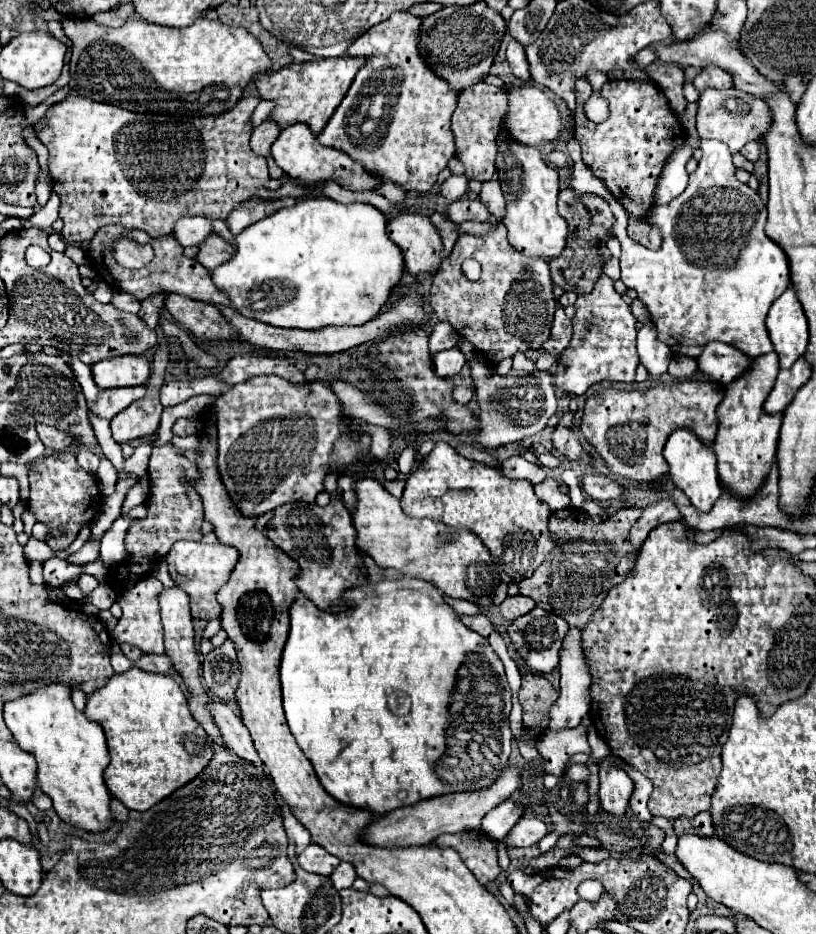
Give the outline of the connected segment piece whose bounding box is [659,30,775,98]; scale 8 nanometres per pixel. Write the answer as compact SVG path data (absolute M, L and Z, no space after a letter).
M711 30L691 42L683 42L683 44L673 44L673 46L665 46L661 48L659 52L659 58L663 62L673 62L673 64L679 64L679 66L695 66L695 68L705 68L705 66L719 66L723 70L727 70L733 78L733 84L735 88L742 92L751 94L757 98L763 98L765 94L770 94L775 91L775 86L763 78L755 66L751 66L751 60L741 52L741 46L739 46L739 38L735 40L725 40L727 34L723 30Z

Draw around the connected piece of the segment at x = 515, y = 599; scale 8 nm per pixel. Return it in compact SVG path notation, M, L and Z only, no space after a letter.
M517 594L517 596L507 596L507 598L501 602L499 608L501 608L501 614L503 614L507 620L515 620L515 618L527 614L529 610L533 610L533 608L535 608L535 602L533 602L533 598L529 598L529 596Z

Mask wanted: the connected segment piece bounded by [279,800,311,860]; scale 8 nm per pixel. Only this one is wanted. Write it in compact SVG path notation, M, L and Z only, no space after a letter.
M279 800L279 804L281 804L281 812L283 812L283 826L285 826L285 832L289 836L287 854L289 854L291 860L297 860L297 856L301 854L301 850L311 842L311 836L309 836L307 830L303 830L303 826L299 826L299 822L289 812L287 804L283 800Z

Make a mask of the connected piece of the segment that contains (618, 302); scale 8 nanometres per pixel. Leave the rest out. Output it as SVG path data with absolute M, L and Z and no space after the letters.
M603 274L593 288L591 294L577 298L577 314L573 318L573 340L565 350L563 364L565 368L557 368L555 386L565 394L585 394L587 388L601 380L619 380L633 382L635 368L639 364L639 356L635 350L635 334L637 320L631 314L629 304L623 302L621 294L617 294L614 281Z

